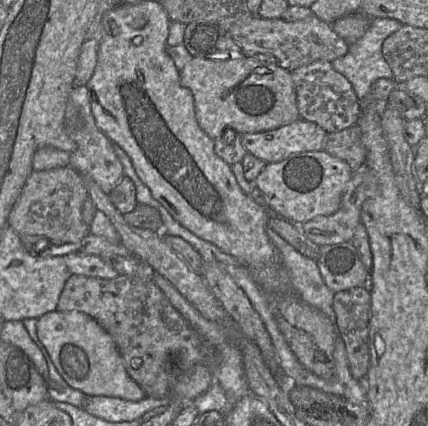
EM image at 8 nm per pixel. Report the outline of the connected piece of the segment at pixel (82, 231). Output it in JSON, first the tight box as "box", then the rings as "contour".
{"box":[8,165,89,245],"contour":[[[69,165],[33,170],[9,213],[8,224],[19,235],[44,236],[57,245],[80,242],[89,233],[89,226],[82,218],[83,204],[88,197],[82,175]]]}

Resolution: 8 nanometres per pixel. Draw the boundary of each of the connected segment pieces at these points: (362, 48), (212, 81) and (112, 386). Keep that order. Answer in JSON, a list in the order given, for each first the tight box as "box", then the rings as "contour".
[{"box":[331,18,402,102],"contour":[[[374,18],[366,33],[355,43],[349,45],[347,53],[331,62],[333,69],[342,74],[352,85],[359,101],[363,102],[372,84],[378,79],[393,79],[393,72],[382,54],[382,44],[392,33],[402,27],[402,23],[391,18]]]},{"box":[180,57,300,140],"contour":[[[193,57],[180,71],[181,84],[190,89],[194,97],[195,116],[200,128],[213,140],[238,133],[273,130],[300,119],[295,86],[289,70],[276,64],[258,61],[252,57],[227,58]]]},{"box":[37,311,146,401],"contour":[[[50,311],[38,318],[37,335],[66,383],[86,396],[108,396],[128,401],[146,397],[126,372],[111,335],[92,317],[79,311]]]}]

